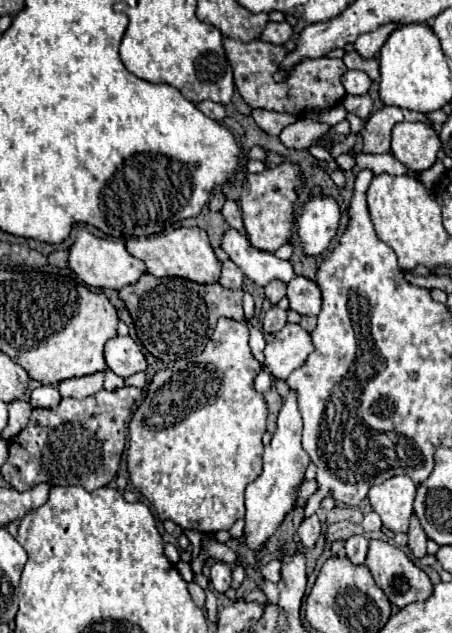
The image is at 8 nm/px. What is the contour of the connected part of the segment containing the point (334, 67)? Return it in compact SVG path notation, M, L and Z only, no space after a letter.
M224 38L224 50L230 60L232 72L234 72L234 84L242 98L250 106L260 106L262 110L276 110L276 112L290 112L296 116L302 116L304 110L310 108L324 108L324 106L336 106L344 98L342 94L342 82L340 76L346 72L346 66L340 58L314 58L306 60L296 66L292 76L276 84L272 80L272 74L278 70L280 62L288 54L284 46L274 46L262 40L250 40L240 42L234 38Z

